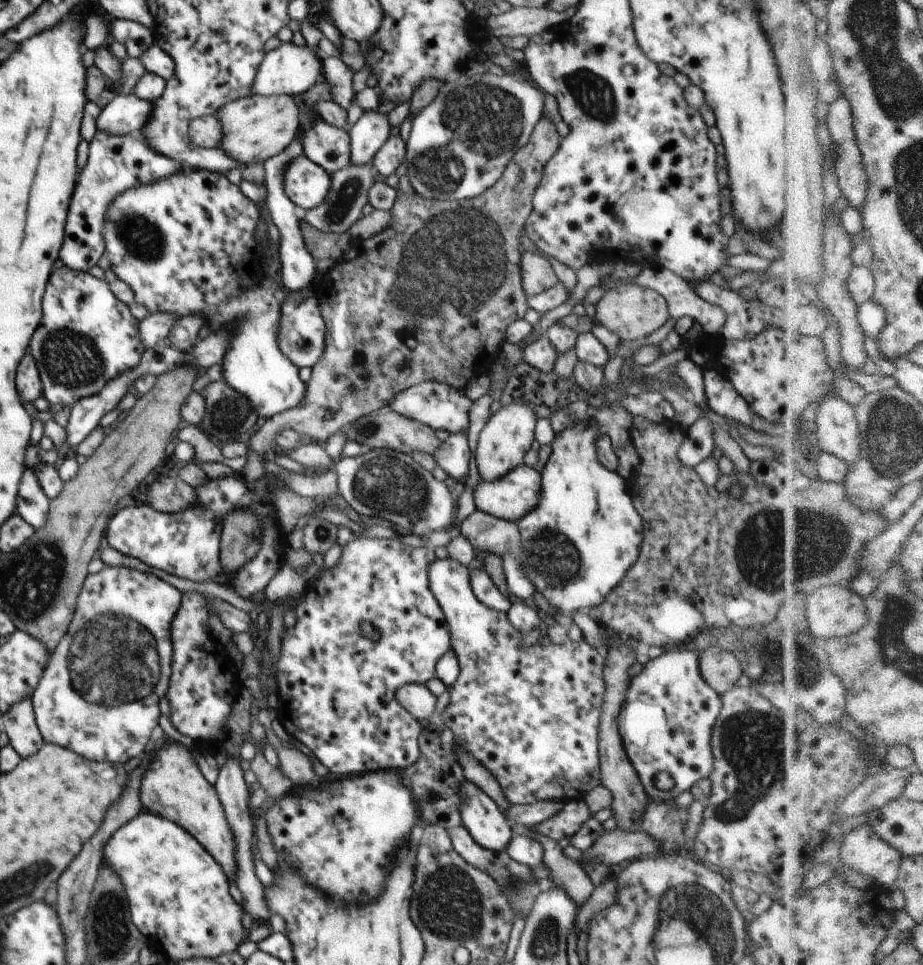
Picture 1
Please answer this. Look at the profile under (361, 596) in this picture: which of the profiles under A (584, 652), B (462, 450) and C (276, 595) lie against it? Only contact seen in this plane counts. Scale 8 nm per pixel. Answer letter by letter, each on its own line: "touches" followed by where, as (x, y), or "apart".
A: touches (438, 603)
B: apart
C: touches (304, 590)

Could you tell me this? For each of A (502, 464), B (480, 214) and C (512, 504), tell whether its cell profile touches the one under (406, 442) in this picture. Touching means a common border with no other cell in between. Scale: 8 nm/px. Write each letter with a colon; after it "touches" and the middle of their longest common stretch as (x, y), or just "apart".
A: apart
B: touches (365, 414)
C: apart

